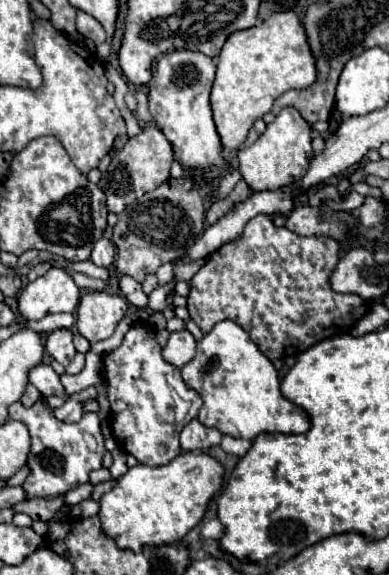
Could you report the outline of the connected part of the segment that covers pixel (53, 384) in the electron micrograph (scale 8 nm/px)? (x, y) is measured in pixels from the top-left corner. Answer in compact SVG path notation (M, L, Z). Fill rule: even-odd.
M39 364L29 372L29 382L45 396L59 396L59 398L67 398L65 388L59 380L59 374L49 366L49 364Z

